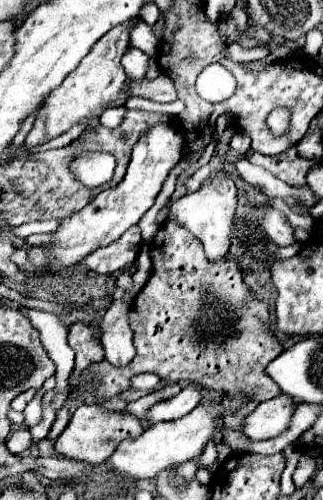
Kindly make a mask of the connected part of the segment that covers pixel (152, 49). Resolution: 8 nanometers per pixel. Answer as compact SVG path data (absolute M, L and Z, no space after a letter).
M137 19L135 27L131 27L131 45L147 53L149 57L155 57L159 53L159 39L143 19Z

